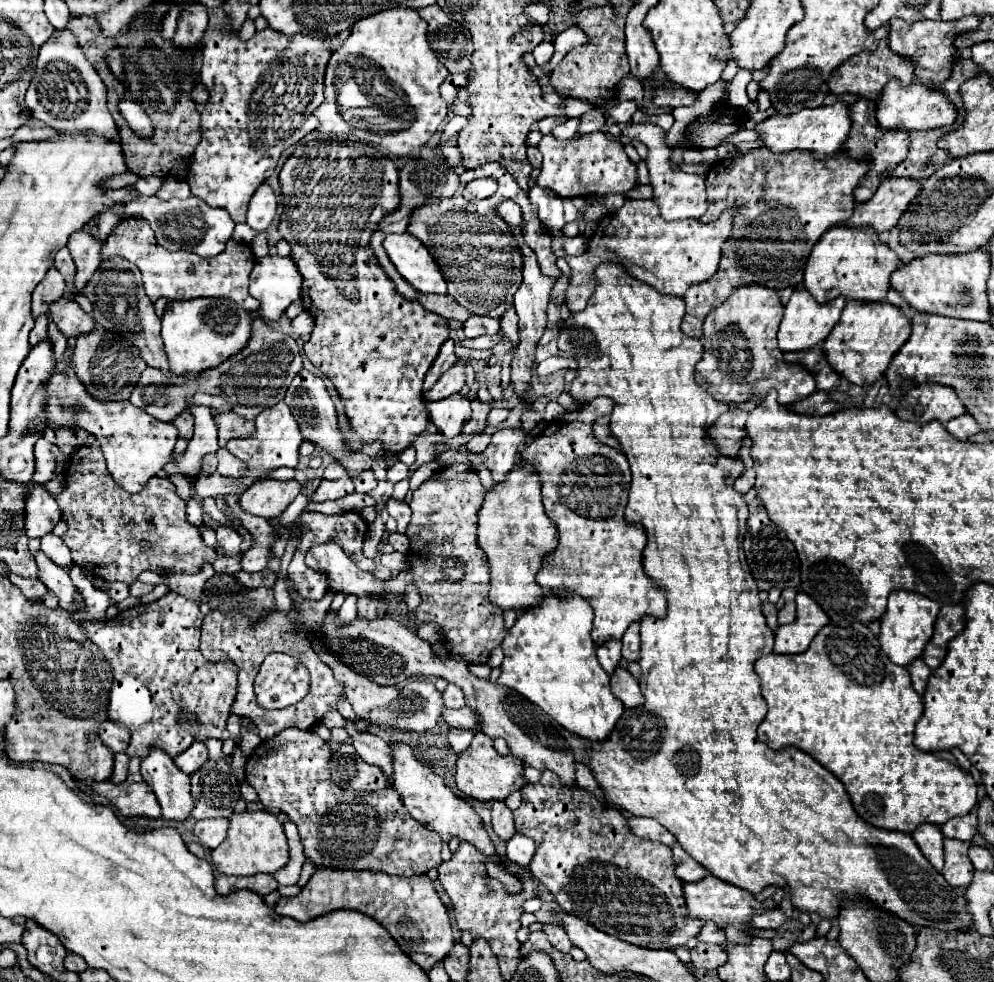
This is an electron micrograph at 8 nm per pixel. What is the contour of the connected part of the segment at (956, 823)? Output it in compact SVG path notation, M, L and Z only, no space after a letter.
M972 810L970 814L962 816L962 818L950 818L946 824L940 826L944 838L960 838L960 840L966 840L970 842L974 832L976 832L976 826L978 826L978 818L976 818L976 812Z

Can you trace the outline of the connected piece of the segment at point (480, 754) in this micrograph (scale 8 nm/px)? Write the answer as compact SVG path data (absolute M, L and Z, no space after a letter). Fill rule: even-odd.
M478 730L472 738L470 748L460 754L460 758L456 762L454 778L456 778L456 786L466 796L472 796L476 800L504 800L510 792L520 790L526 784L522 772L524 772L524 766L518 758L514 758L510 754L508 756L498 754L492 746L492 738Z

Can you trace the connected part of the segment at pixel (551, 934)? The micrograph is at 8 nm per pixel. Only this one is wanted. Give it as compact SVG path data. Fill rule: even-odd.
M542 924L542 926L544 926L544 932L546 932L546 936L548 936L548 940L554 948L558 948L564 954L572 948L570 938L568 938L568 934L564 932L564 928L560 924Z

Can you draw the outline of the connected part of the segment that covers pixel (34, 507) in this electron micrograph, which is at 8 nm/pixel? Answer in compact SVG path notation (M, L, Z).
M32 484L24 498L24 526L28 538L42 538L60 520L60 508L44 484Z

